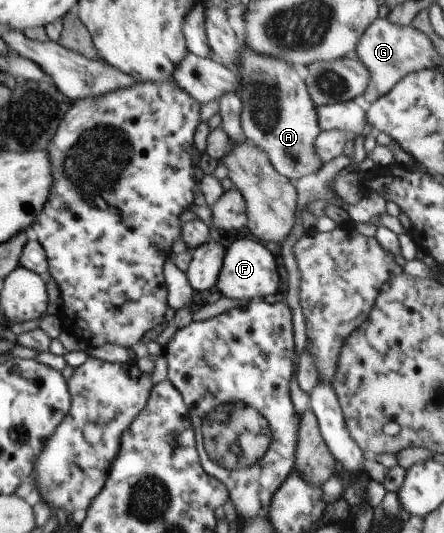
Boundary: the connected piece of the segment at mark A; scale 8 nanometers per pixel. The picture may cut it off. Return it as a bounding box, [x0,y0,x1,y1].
[235,46,324,184]

